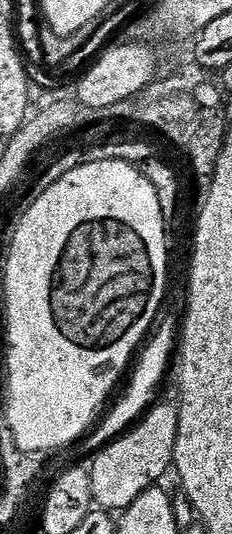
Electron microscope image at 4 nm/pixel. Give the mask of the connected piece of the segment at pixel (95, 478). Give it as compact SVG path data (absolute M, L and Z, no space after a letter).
M155 403L133 427L111 440L93 457L94 464L89 465L89 470L95 505L111 514L125 512L140 494L155 487L161 481L158 479L171 471L177 437L178 404Z

